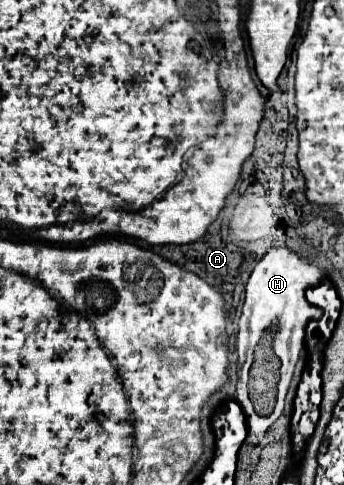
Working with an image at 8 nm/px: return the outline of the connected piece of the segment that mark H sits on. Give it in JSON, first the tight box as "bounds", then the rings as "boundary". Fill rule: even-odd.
{"bounds":[237,246,323,444],"boundary":[[[273,246],[269,248],[263,258],[255,264],[247,288],[245,288],[245,304],[243,304],[243,314],[239,318],[239,332],[237,332],[237,402],[241,404],[245,416],[247,416],[247,426],[249,426],[249,436],[247,436],[247,444],[255,444],[263,438],[263,434],[267,432],[267,428],[281,416],[283,412],[283,400],[287,394],[287,388],[291,384],[291,376],[293,376],[293,368],[299,360],[299,354],[303,350],[303,338],[305,338],[305,326],[311,320],[311,304],[305,300],[305,290],[309,286],[319,284],[319,280],[323,278],[323,270],[319,266],[315,266],[309,258],[293,252],[287,246]],[[267,326],[277,326],[279,332],[275,336],[275,344],[273,350],[277,354],[277,358],[281,360],[281,378],[279,378],[279,386],[277,386],[277,402],[273,406],[273,410],[263,416],[257,414],[257,410],[253,408],[251,400],[249,400],[249,392],[247,392],[247,380],[249,380],[249,368],[253,364],[253,350],[261,340],[261,332],[267,330]]]}

